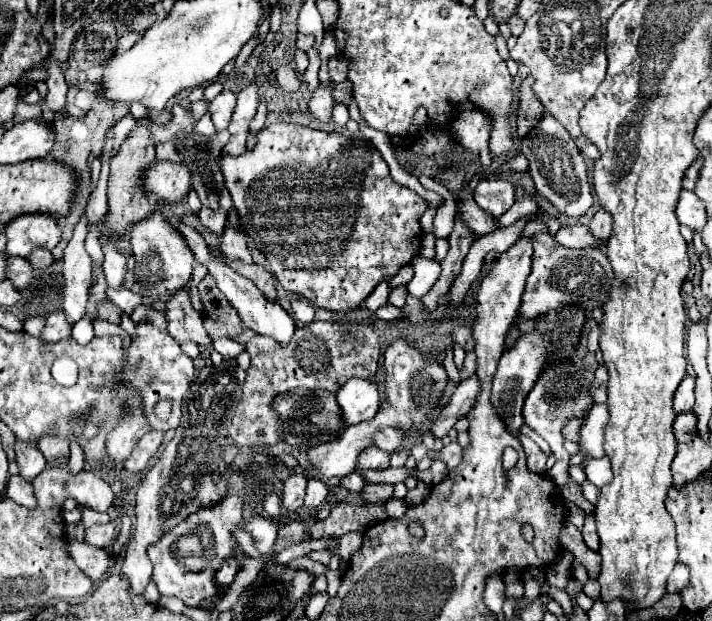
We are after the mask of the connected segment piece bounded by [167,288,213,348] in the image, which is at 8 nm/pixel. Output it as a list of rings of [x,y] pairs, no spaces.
[[[189,288],[179,290],[177,294],[171,294],[167,300],[167,330],[169,334],[177,340],[193,340],[199,346],[209,346],[213,340],[203,328],[203,318],[201,312],[197,312],[191,306],[191,296]]]

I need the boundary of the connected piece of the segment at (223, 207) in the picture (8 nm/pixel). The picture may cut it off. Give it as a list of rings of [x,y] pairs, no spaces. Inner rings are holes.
[[[221,186],[221,202],[219,202],[219,208],[217,210],[209,210],[209,208],[201,208],[199,210],[199,218],[201,222],[217,236],[223,234],[223,228],[225,228],[225,222],[227,222],[227,214],[229,210],[233,208],[231,204],[231,196],[227,192],[227,186]]]

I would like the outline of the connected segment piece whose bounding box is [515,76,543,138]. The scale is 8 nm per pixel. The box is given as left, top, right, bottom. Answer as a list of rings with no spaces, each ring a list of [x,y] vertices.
[[[527,76],[521,86],[519,86],[519,116],[517,116],[517,136],[523,138],[525,134],[531,132],[533,126],[537,126],[541,112],[543,112],[543,104],[535,98],[533,94],[533,76]]]

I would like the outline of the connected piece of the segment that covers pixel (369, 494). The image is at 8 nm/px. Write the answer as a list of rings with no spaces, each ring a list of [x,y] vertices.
[[[365,482],[361,490],[361,504],[387,504],[387,500],[393,498],[393,484],[371,484]]]

